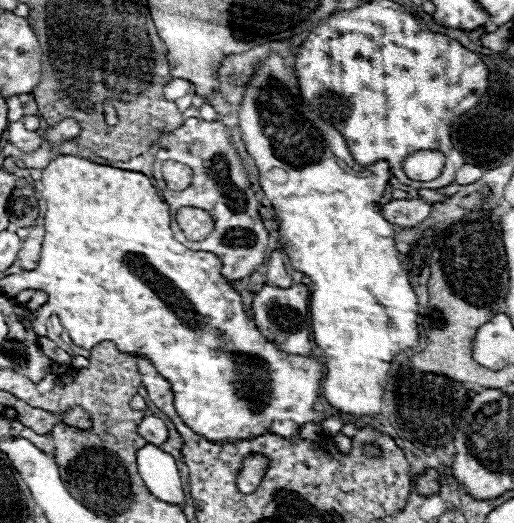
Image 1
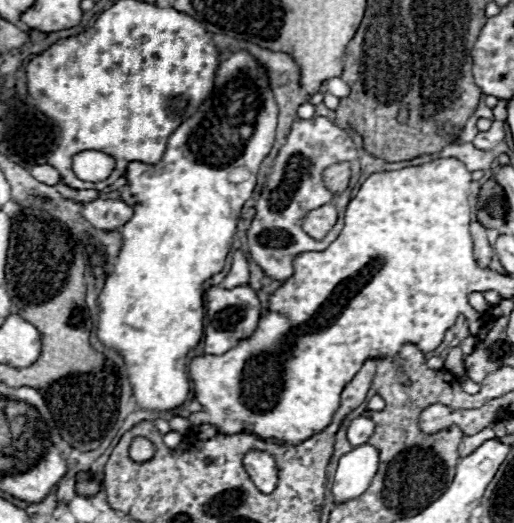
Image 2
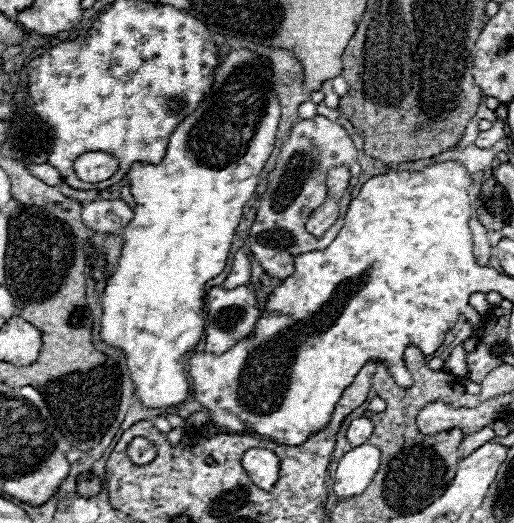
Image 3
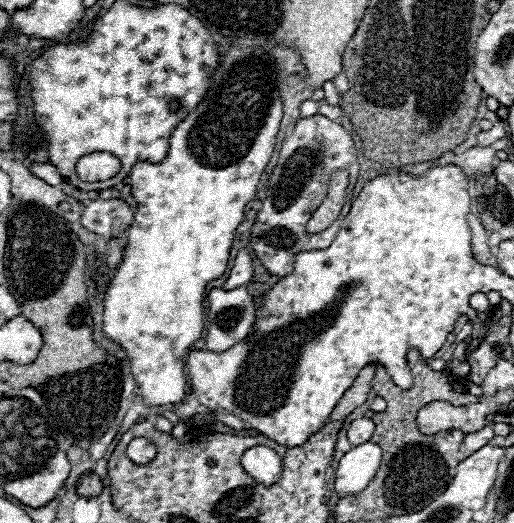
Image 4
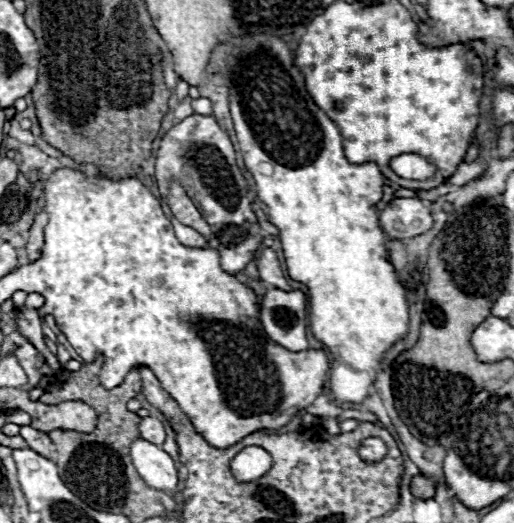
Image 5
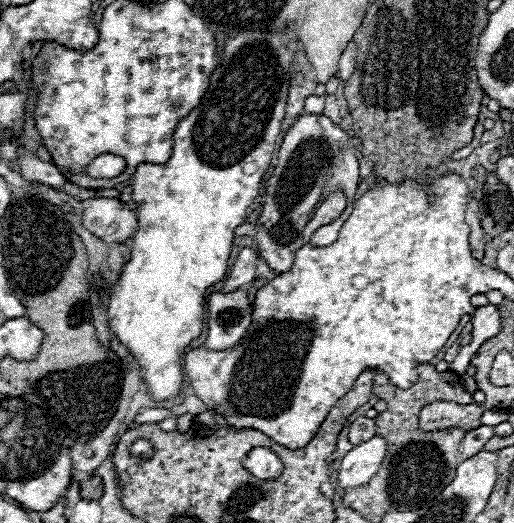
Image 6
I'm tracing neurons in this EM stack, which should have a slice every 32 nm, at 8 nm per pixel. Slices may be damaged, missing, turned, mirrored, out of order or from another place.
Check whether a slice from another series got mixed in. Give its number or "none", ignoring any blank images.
none

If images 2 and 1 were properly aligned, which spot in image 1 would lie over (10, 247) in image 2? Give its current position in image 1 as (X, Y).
(503, 247)

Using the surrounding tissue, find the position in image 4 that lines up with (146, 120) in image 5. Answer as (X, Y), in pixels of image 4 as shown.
(367, 120)

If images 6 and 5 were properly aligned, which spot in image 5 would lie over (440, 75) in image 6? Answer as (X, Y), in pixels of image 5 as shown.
(73, 75)

